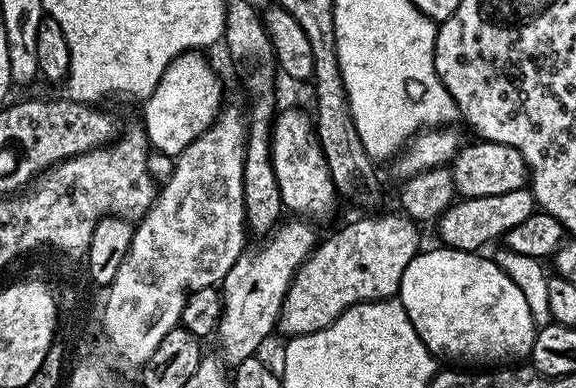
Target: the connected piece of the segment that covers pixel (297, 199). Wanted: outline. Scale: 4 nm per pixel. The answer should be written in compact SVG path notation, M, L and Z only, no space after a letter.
M302 111L277 112L270 136L270 160L274 163L282 206L287 212L295 211L298 214L295 216L309 217L311 220L322 219L333 213L334 206L340 203L340 196L334 189L332 173L318 143L316 123L311 116L309 119Z

